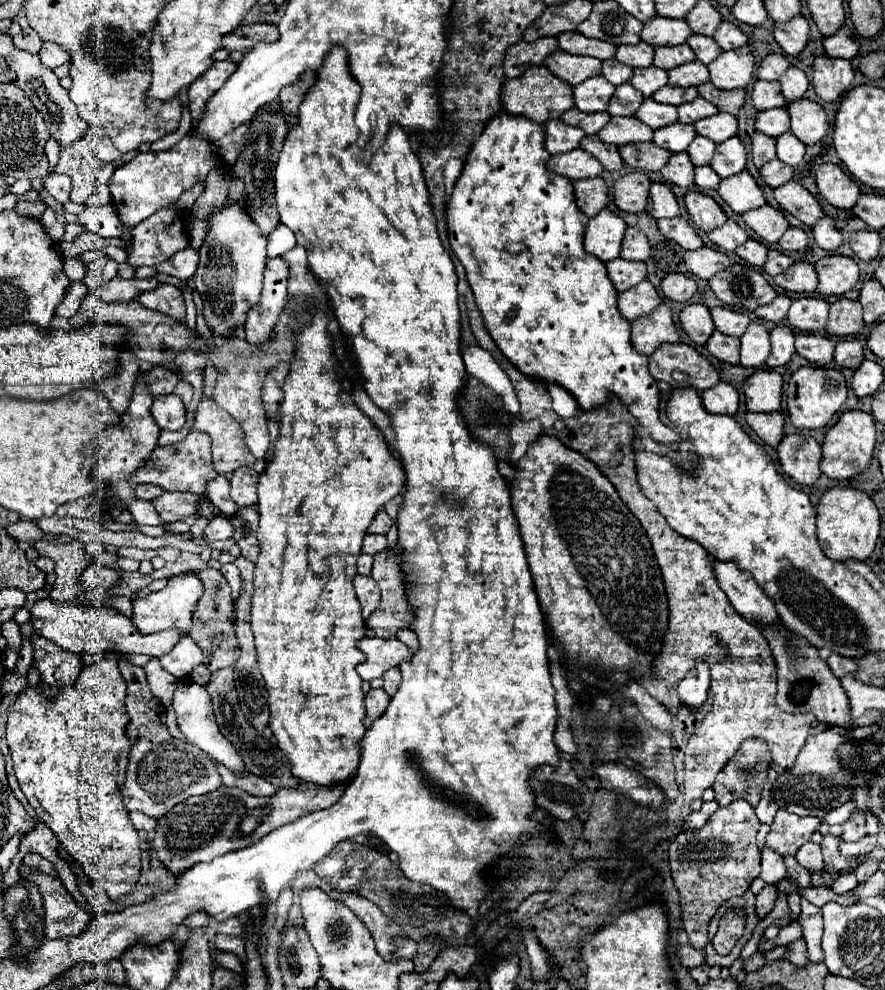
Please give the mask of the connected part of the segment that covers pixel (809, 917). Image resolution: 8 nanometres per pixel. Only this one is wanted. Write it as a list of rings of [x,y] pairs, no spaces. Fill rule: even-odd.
[[[802,898],[802,914],[800,914],[800,926],[804,932],[804,940],[808,944],[810,960],[812,962],[822,962],[824,952],[820,948],[822,940],[822,910],[814,904],[810,904],[806,898]]]

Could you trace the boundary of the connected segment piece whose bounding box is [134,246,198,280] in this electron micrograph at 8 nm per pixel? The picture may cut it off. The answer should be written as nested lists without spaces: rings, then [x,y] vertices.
[[[188,246],[186,250],[176,252],[174,256],[164,260],[162,264],[151,267],[150,272],[147,272],[147,266],[136,269],[134,278],[144,279],[155,274],[167,274],[169,276],[176,276],[176,278],[182,278],[182,280],[188,280],[188,278],[194,276],[196,266],[198,266],[198,252]]]

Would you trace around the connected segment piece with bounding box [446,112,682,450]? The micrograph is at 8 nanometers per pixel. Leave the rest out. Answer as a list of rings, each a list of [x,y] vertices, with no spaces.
[[[502,112],[484,126],[454,184],[446,208],[450,248],[466,270],[486,330],[502,354],[532,380],[566,388],[582,410],[596,410],[610,396],[616,396],[624,406],[634,404],[632,416],[650,438],[678,450],[682,438],[660,420],[658,382],[648,372],[648,356],[636,352],[630,342],[630,322],[616,308],[618,292],[606,274],[606,266],[582,248],[588,218],[574,204],[572,182],[546,170],[548,158],[542,124]]]

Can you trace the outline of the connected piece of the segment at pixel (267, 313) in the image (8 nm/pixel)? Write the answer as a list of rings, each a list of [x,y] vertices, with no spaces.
[[[280,258],[268,260],[266,272],[264,272],[262,300],[258,306],[254,306],[250,310],[250,316],[246,322],[244,338],[248,344],[262,346],[272,340],[272,332],[274,332],[276,322],[288,300],[286,276],[288,276],[288,268],[286,268],[286,264],[282,264]]]

